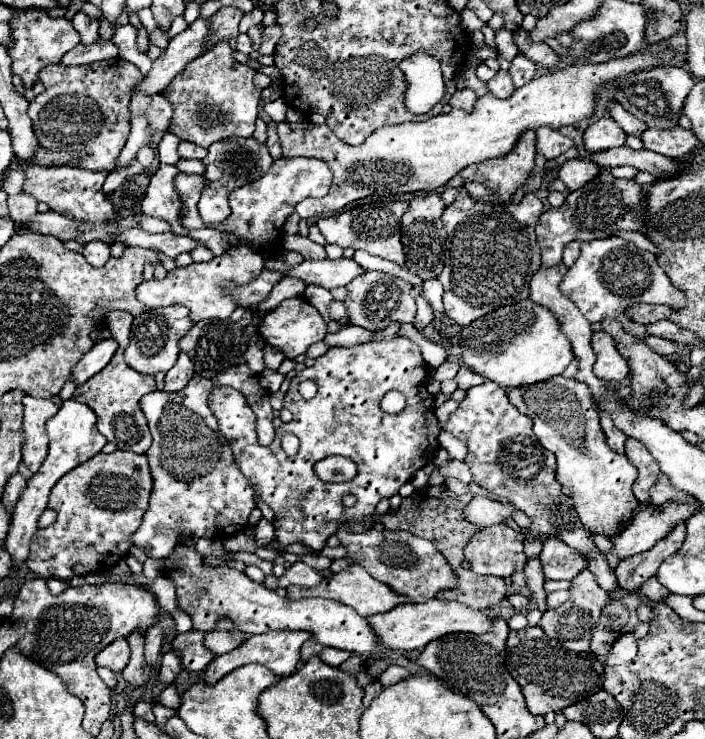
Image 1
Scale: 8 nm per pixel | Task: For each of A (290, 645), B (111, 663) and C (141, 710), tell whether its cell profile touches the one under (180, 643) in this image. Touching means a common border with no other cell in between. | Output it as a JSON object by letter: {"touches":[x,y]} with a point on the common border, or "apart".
{"A":{"touches":[209,662]},"B":"apart","C":"apart"}

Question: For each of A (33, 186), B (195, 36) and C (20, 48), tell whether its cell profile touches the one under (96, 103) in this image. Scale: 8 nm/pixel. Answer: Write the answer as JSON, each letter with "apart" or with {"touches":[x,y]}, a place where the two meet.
{"A":{"touches":[92,169]},"B":{"touches":[136,85]},"C":{"touches":[45,66]}}

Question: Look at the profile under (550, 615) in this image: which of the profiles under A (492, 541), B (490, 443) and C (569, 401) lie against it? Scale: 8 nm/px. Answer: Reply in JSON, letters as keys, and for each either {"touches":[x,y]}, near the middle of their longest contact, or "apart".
{"A":"apart","B":{"touches":[596,581]},"C":"apart"}

